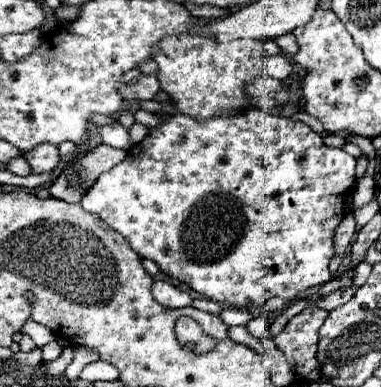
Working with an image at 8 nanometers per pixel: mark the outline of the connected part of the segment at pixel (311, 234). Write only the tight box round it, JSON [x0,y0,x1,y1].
[83,110,355,312]

